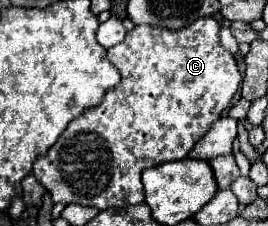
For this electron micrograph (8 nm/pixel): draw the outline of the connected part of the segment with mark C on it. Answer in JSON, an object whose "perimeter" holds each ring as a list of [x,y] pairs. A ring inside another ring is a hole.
{"perimeter":[[[201,17],[179,31],[137,25],[119,45],[107,49],[107,59],[121,73],[121,83],[105,93],[99,107],[73,119],[47,155],[39,157],[33,165],[33,175],[51,193],[53,203],[77,203],[97,209],[125,209],[143,203],[143,169],[165,161],[185,159],[229,107],[239,89],[241,73],[237,61],[221,47],[217,33],[219,23],[213,17]]]}

